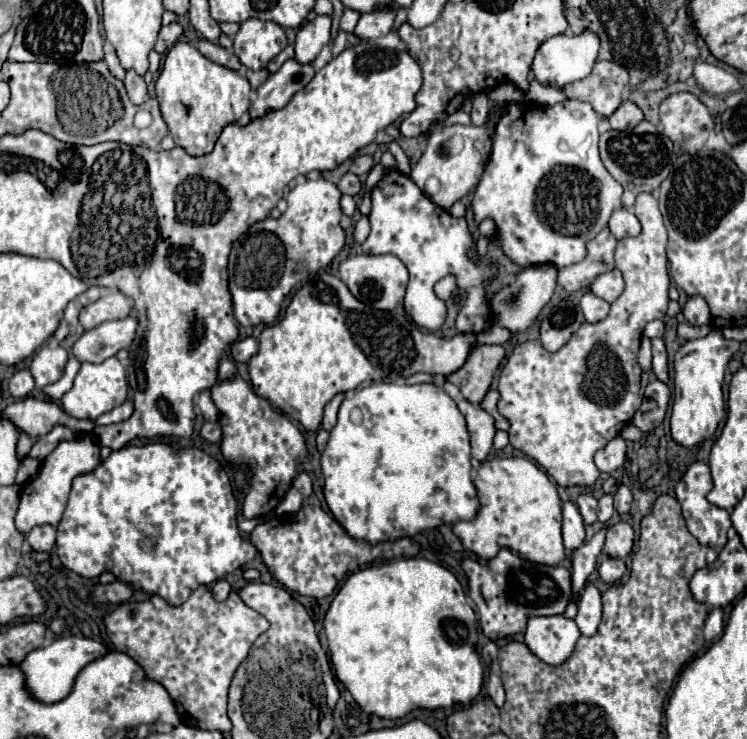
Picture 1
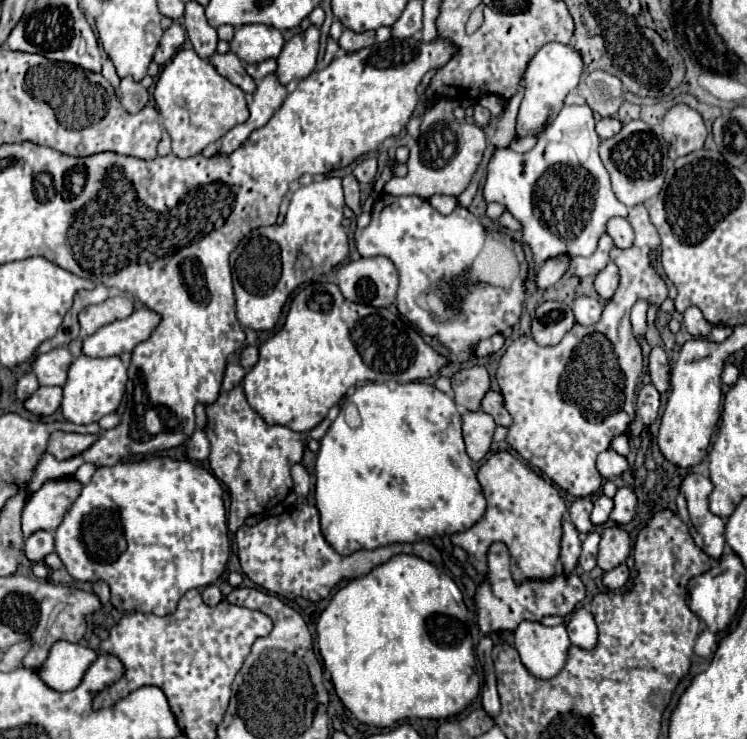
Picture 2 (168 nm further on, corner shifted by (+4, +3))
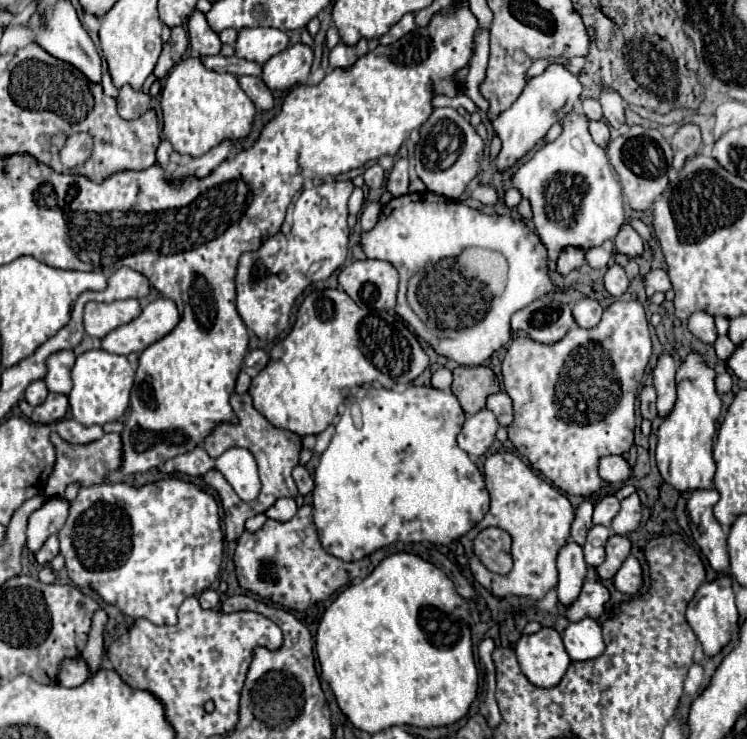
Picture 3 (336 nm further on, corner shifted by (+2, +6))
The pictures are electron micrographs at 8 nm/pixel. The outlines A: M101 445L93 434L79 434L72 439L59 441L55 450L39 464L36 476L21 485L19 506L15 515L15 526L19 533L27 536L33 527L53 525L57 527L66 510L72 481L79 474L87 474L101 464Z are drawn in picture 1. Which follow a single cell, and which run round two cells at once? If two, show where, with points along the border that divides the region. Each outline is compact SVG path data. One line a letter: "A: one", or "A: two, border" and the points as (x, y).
A: one

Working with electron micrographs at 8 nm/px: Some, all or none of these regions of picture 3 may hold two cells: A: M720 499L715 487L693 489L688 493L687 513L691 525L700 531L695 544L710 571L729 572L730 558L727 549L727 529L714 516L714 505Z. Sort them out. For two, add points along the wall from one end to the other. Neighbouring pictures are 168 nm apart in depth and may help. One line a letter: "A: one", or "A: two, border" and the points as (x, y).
A: one

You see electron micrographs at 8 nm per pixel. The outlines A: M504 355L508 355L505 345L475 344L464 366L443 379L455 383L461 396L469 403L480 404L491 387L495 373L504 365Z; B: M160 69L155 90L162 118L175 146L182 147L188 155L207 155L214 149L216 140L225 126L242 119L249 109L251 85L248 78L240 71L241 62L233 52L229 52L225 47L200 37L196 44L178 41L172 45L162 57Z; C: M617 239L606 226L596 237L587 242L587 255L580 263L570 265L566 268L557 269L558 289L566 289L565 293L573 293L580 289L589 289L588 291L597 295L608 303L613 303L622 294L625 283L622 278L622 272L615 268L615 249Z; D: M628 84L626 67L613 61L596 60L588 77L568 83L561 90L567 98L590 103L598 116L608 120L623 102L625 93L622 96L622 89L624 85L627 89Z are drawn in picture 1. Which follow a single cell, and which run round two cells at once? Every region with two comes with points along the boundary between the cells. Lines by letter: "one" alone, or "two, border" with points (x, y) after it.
A: one
B: two, border (196, 44), (196, 47), (206, 57), (239, 71)
C: two, border (615, 268), (602, 272), (591, 283), (589, 288)
D: one

